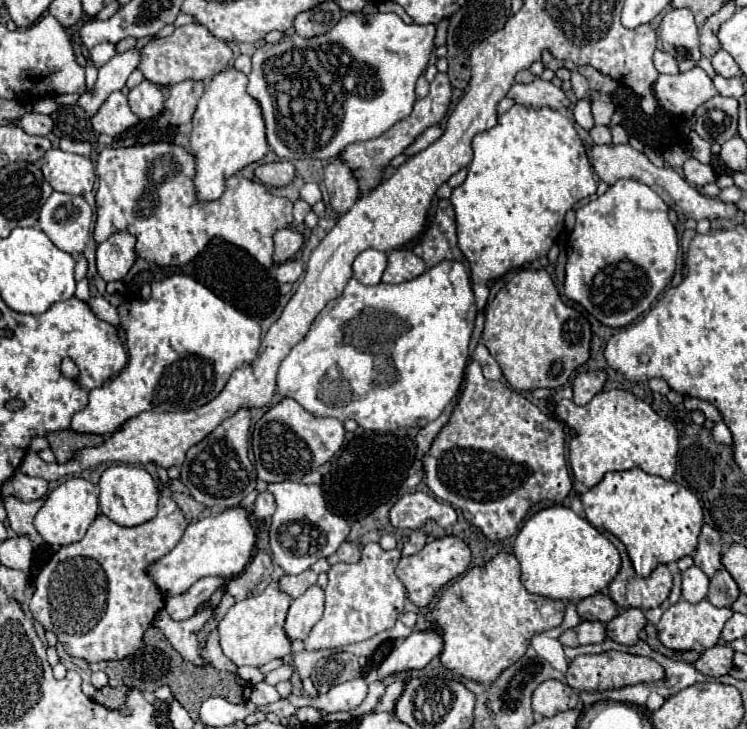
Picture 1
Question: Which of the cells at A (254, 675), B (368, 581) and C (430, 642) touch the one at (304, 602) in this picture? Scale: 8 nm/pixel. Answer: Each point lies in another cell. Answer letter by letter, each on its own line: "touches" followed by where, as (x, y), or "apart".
A: apart
B: touches (320, 618)
C: apart

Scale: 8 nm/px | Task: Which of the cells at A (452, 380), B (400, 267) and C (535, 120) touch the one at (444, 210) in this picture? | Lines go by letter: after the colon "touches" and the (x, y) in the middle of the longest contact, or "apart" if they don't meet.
A: touches (447, 260)
B: touches (419, 256)
C: touches (455, 230)

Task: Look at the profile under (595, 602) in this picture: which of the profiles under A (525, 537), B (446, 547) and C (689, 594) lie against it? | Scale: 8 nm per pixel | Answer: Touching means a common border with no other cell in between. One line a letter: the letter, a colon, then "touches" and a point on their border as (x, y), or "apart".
A: touches (591, 595)
B: apart
C: apart

